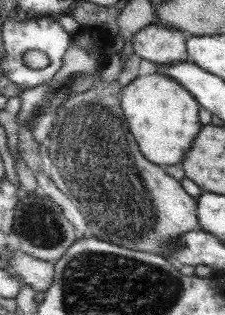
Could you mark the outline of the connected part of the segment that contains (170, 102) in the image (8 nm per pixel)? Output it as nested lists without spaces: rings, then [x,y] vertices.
[[[159,73],[148,74],[148,76],[136,77],[128,85],[121,88],[119,96],[120,108],[127,122],[130,135],[142,152],[142,156],[156,166],[172,166],[178,164],[183,156],[190,150],[192,141],[196,139],[203,124],[200,124],[198,113],[199,104],[195,98],[183,87],[172,81],[166,75]]]

